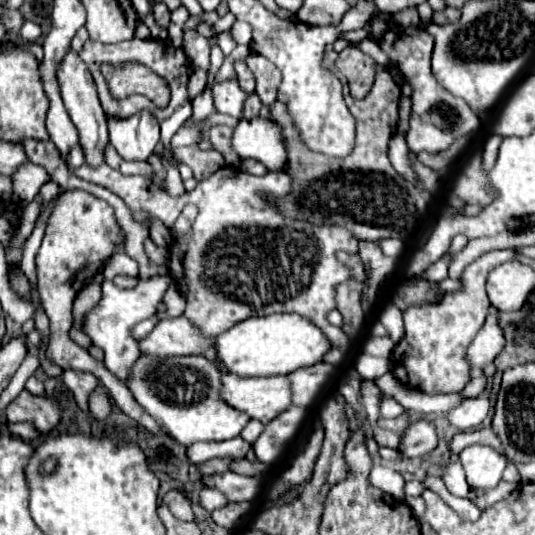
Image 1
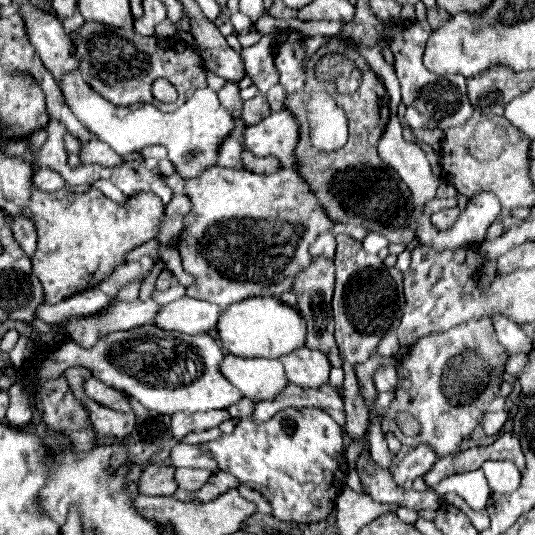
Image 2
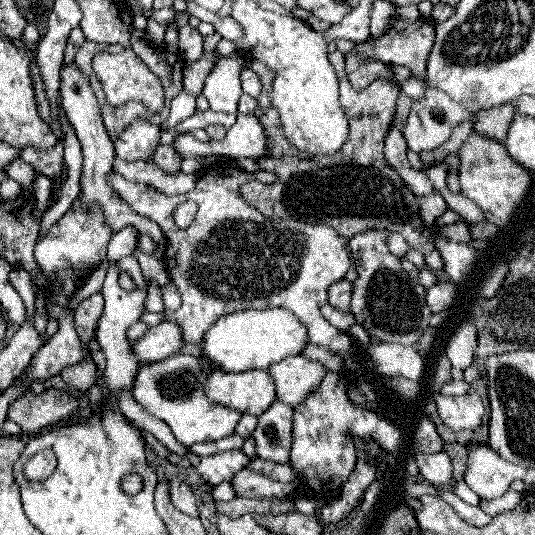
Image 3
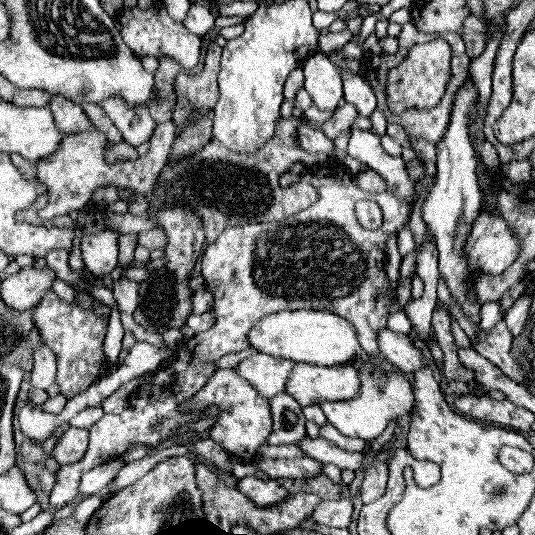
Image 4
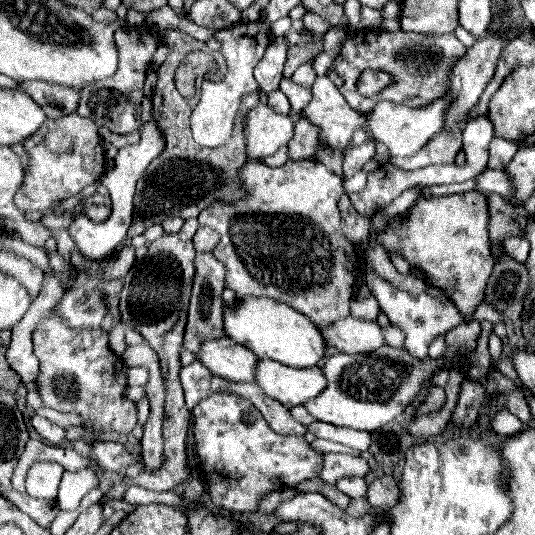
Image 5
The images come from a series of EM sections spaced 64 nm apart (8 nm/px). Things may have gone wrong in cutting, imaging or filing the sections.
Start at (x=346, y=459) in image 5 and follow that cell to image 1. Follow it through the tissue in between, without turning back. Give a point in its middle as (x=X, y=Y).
(x=238, y=488)

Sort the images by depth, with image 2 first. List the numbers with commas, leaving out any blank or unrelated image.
2, 5, 1, 3, 4

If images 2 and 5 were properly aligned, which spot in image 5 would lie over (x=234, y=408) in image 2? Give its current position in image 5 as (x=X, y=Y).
(x=307, y=417)

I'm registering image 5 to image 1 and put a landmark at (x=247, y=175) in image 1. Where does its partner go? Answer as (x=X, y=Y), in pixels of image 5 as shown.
(x=291, y=165)

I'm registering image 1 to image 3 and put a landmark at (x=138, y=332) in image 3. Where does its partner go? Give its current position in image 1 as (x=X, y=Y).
(x=137, y=333)

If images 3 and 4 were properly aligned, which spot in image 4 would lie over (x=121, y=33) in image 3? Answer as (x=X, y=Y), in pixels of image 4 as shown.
(x=418, y=24)

